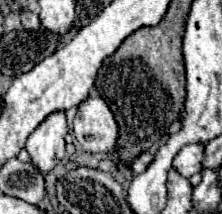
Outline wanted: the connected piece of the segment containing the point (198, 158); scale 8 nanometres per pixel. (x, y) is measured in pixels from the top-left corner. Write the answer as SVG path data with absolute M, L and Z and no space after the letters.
M190 144L190 146L184 146L176 156L174 156L174 162L172 162L172 168L184 176L184 178L190 178L192 174L200 172L200 164L202 164L202 158L204 158L204 146L202 144Z

